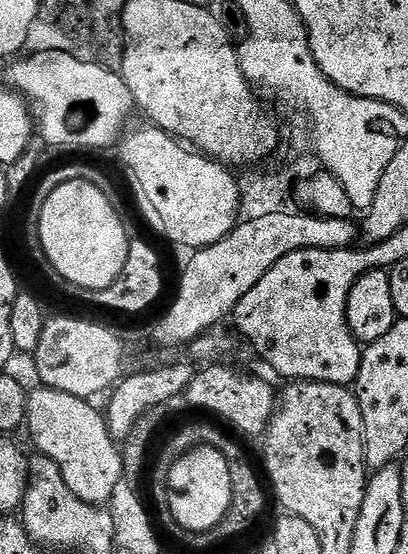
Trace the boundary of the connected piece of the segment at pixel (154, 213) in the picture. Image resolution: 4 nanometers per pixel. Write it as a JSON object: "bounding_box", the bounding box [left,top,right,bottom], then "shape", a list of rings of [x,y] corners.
{"bounding_box":[117,126,241,250],"shape":[[[154,126],[146,127],[140,132],[128,131],[117,148],[124,170],[131,175],[131,188],[135,191],[140,206],[151,211],[151,216],[155,219],[156,226],[163,231],[165,239],[172,240],[183,248],[198,250],[207,248],[213,242],[221,242],[221,238],[228,236],[241,220],[240,189],[236,173],[209,156],[188,150],[168,132],[162,132]]]}

